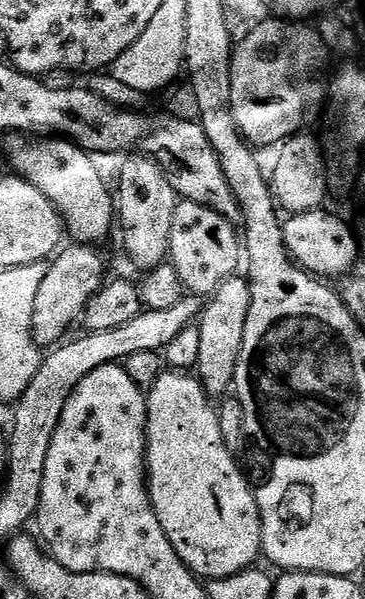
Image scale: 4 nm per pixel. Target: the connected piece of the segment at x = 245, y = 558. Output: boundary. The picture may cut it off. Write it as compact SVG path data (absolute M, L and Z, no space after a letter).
M165 370L157 378L157 382L146 393L147 398L147 489L151 495L151 505L157 514L157 522L161 522L161 530L173 542L173 550L185 562L185 566L191 569L196 576L204 581L224 580L230 576L236 576L238 572L246 572L248 568L256 563L255 559L260 559L263 551L263 523L259 517L259 507L255 501L255 494L252 485L247 485L247 480L243 477L243 472L239 469L239 464L235 461L232 449L223 436L223 431L219 425L219 414L212 397L208 396L199 381L198 375L187 370Z

